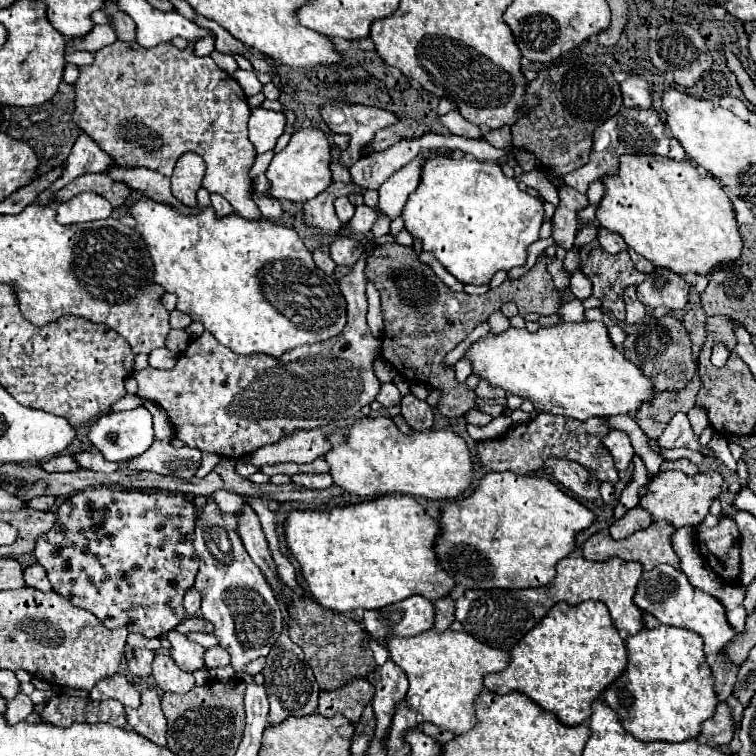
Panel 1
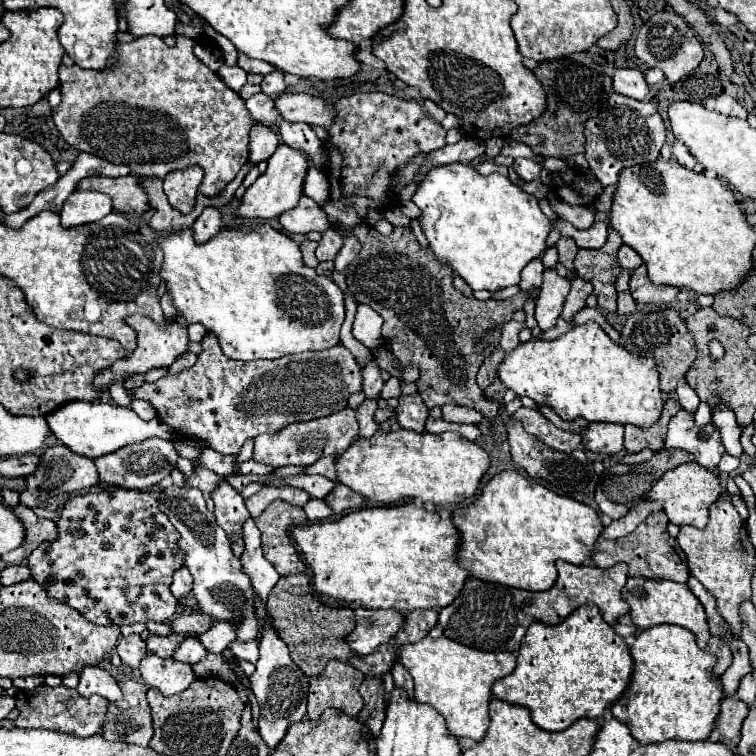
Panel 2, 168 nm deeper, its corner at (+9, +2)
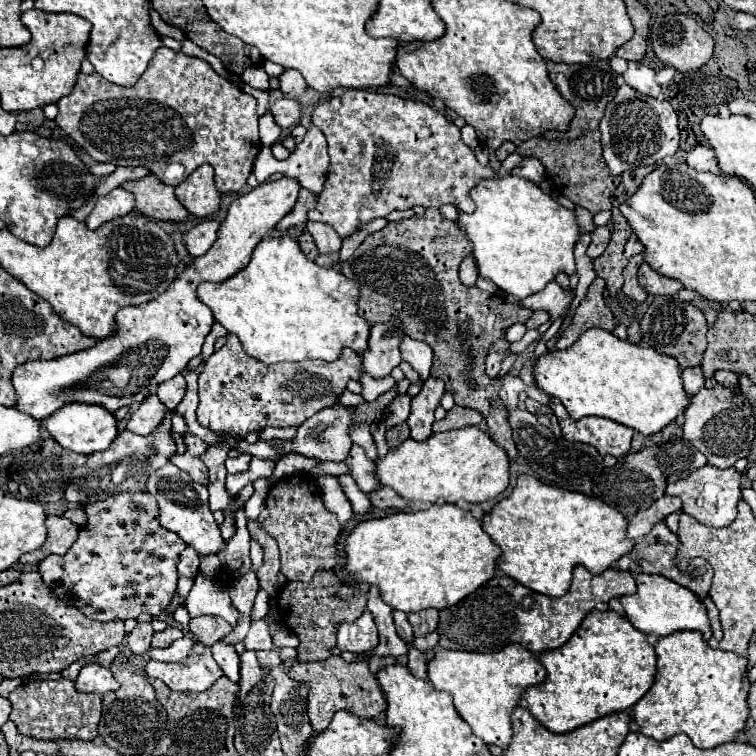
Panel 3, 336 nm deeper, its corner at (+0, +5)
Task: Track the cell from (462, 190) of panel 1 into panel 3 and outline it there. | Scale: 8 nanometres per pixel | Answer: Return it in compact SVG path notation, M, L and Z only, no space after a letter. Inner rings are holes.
M512 174L506 178L480 180L480 184L470 190L470 196L476 202L476 212L474 214L460 212L458 224L464 228L470 242L474 244L472 254L478 262L478 272L482 278L492 280L506 294L512 294L524 300L526 296L540 292L560 272L568 276L576 272L574 246L580 240L580 228L578 228L576 216L572 210L564 208L562 204L552 200L548 194L544 194L534 182L512 176Z

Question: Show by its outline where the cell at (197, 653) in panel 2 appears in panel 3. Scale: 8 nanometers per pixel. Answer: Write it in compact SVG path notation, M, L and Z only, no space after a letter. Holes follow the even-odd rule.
M184 636L180 640L176 640L174 644L170 644L168 648L164 650L156 650L152 648L148 654L150 654L150 660L160 660L160 662L178 662L178 660L184 660L190 652L190 648L194 646L194 640Z

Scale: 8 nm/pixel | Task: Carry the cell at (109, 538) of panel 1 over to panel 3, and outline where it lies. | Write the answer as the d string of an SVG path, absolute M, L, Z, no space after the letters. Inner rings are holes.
M146 492L120 494L112 500L94 502L84 506L88 522L80 528L80 536L74 546L64 556L48 556L38 564L42 580L52 588L52 592L66 604L78 608L84 616L100 622L138 618L140 614L158 616L172 602L178 582L178 556L186 548L174 532L158 524L158 504L156 498Z

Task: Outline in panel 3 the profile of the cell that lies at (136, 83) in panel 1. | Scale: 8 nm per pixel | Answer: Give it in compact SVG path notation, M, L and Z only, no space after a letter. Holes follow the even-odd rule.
M170 48L156 50L148 70L132 88L116 86L96 72L78 74L74 92L58 100L58 116L54 122L96 162L110 162L114 166L144 166L160 182L170 186L178 186L198 166L210 164L216 172L216 188L222 192L238 192L246 186L246 178L252 172L256 154L260 152L256 100L244 94L230 80L218 76L208 62L190 58L182 52L176 54Z

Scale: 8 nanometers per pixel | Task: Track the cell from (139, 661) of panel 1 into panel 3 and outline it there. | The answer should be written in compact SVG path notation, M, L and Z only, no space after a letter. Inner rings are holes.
M140 622L126 638L126 644L128 648L134 652L134 654L146 654L150 650L150 640L152 640L152 624L150 622Z

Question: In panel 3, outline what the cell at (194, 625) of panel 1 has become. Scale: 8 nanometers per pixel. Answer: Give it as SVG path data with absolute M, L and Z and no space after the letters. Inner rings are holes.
M198 616L190 620L190 634L194 636L194 640L202 642L202 644L216 644L218 640L222 640L226 634L230 634L234 628L216 616Z

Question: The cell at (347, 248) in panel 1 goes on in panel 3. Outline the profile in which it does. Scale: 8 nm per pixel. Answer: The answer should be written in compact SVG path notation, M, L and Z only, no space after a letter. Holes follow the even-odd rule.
M306 222L306 228L312 234L320 254L336 254L340 250L342 238L334 232L334 228L330 228L322 222Z

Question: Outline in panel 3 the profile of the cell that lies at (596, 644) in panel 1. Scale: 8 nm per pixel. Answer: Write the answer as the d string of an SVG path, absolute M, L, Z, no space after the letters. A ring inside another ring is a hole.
M592 610L562 648L540 654L540 664L546 668L548 678L538 686L528 688L522 694L522 700L532 712L532 716L550 732L556 734L572 732L602 716L632 708L650 690L656 676L656 652L648 644L646 634L636 630L626 616L614 610L604 610L604 612Z

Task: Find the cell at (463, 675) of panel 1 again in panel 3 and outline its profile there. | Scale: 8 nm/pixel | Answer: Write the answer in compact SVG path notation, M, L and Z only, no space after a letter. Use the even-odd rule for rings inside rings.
M508 644L506 648L488 654L452 652L438 646L436 654L438 656L428 662L428 680L436 690L446 690L454 696L458 714L470 724L478 738L486 744L506 748L512 740L510 714L520 704L522 692L546 680L546 670L542 668L538 656L522 648L522 644Z

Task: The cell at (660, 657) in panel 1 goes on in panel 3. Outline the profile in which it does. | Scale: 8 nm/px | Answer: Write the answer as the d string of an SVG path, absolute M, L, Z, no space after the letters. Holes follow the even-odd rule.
M678 632L670 634L658 640L656 648L656 660L658 660L658 674L654 686L644 694L644 698L634 706L634 722L638 730L644 736L650 736L654 740L666 740L674 734L686 734L694 746L698 748L716 748L726 742L734 742L736 734L746 728L746 720L750 716L748 708L748 670L746 670L746 658L738 656L734 652L714 650L710 648L700 632Z

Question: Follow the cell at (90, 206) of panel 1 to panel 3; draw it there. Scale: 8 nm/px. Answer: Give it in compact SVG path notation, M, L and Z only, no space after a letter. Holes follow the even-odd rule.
M116 188L112 190L110 194L102 196L96 200L94 204L94 210L92 214L88 216L86 220L86 226L90 230L96 230L100 228L104 222L110 222L114 218L120 218L120 216L126 216L128 212L134 210L134 194L126 192L124 188Z

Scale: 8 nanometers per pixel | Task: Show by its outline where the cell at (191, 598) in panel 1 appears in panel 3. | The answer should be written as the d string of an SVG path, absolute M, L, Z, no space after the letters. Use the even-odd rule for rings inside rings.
M184 548L182 554L180 554L180 560L178 560L178 574L180 576L196 576L198 574L198 564L200 564L200 558L198 558L198 552L194 552L194 548Z

